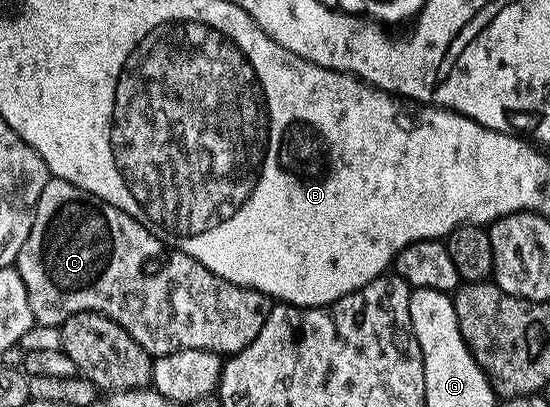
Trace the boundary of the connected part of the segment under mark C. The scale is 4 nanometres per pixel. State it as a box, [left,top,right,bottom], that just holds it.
[16,178,272,358]

